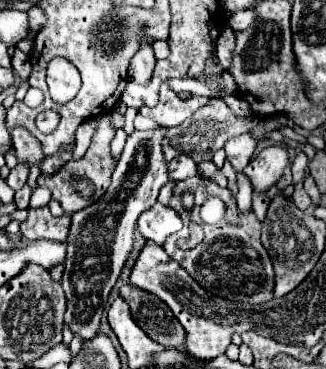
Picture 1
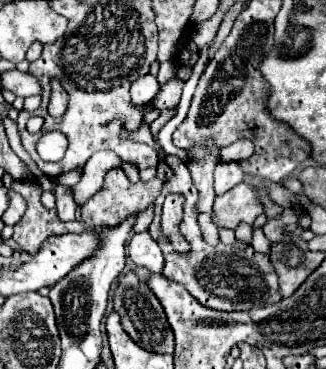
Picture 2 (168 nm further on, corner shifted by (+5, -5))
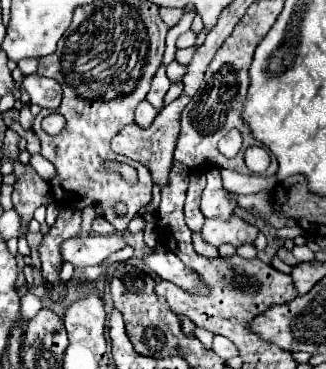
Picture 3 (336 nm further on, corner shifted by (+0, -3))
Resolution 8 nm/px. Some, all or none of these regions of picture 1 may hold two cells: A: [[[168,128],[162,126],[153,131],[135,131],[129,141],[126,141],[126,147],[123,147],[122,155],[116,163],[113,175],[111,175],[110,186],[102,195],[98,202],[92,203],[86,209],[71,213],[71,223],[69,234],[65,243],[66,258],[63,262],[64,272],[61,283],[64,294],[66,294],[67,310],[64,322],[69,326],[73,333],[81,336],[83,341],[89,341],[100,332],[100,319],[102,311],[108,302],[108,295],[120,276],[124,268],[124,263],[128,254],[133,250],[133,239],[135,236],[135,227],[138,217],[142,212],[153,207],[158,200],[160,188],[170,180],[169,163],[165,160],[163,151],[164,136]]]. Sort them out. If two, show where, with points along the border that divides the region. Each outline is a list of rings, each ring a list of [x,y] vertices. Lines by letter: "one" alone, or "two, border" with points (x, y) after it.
A: one

